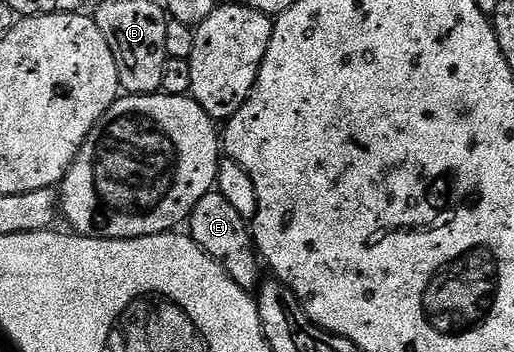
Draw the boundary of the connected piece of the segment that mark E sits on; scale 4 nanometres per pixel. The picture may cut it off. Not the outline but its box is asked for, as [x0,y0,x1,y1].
[187,190,261,292]

